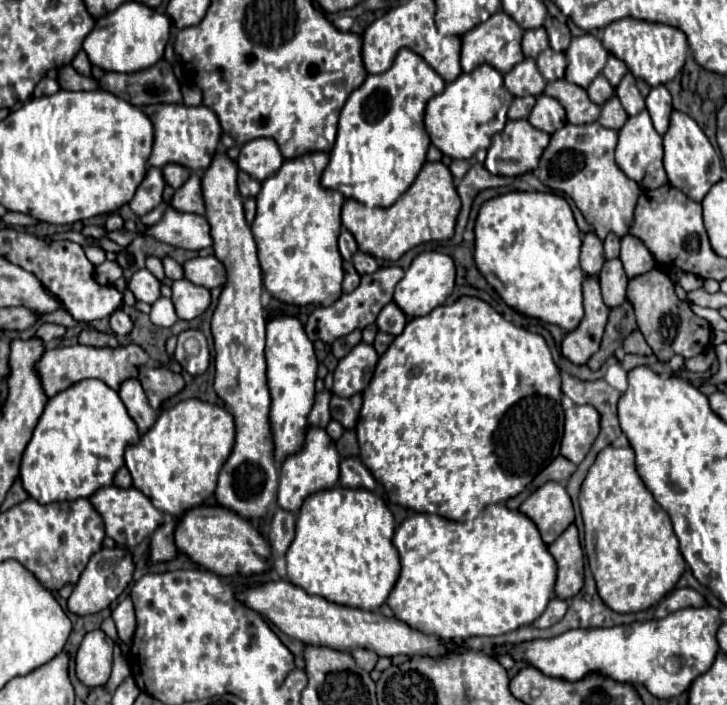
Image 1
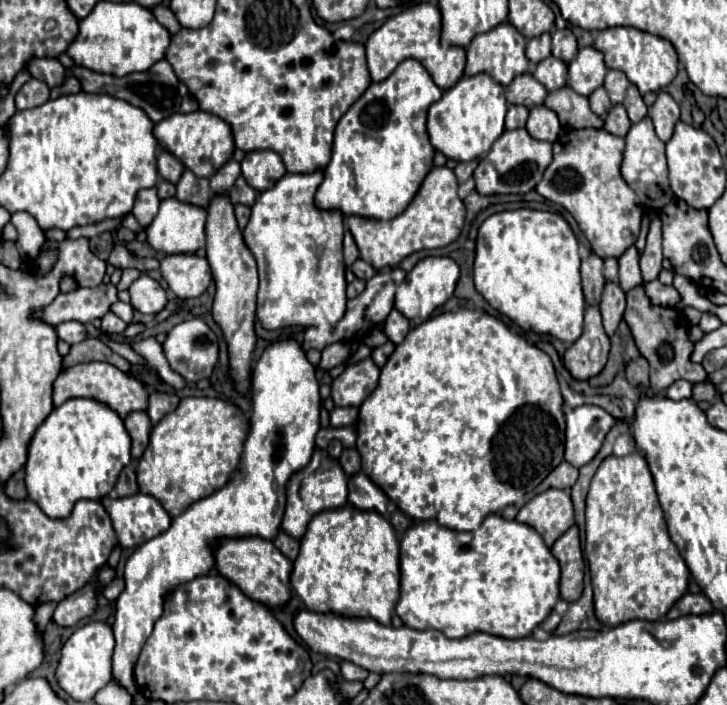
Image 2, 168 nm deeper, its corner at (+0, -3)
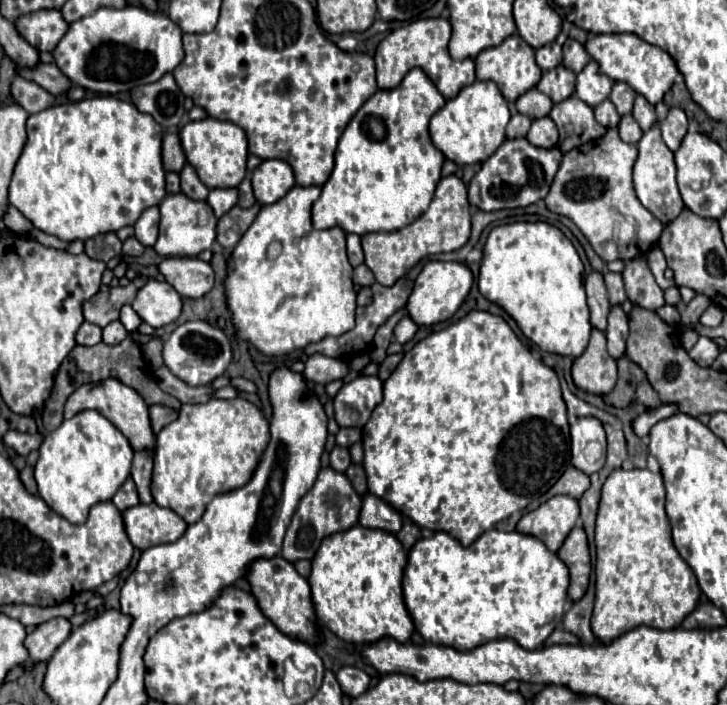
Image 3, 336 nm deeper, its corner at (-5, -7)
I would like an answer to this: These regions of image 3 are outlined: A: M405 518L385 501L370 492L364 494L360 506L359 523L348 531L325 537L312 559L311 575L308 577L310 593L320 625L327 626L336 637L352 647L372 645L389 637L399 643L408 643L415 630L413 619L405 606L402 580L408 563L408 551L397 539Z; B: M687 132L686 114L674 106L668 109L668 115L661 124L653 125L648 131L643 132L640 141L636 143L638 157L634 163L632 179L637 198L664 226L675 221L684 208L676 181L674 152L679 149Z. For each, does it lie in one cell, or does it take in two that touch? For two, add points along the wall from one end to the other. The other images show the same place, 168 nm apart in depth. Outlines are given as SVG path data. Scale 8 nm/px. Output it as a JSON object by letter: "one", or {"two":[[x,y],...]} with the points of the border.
{"A":{"two":[[357,524],[367,528],[381,529],[396,536]]},"B":{"two":[[660,124],[661,138],[673,152]]}}

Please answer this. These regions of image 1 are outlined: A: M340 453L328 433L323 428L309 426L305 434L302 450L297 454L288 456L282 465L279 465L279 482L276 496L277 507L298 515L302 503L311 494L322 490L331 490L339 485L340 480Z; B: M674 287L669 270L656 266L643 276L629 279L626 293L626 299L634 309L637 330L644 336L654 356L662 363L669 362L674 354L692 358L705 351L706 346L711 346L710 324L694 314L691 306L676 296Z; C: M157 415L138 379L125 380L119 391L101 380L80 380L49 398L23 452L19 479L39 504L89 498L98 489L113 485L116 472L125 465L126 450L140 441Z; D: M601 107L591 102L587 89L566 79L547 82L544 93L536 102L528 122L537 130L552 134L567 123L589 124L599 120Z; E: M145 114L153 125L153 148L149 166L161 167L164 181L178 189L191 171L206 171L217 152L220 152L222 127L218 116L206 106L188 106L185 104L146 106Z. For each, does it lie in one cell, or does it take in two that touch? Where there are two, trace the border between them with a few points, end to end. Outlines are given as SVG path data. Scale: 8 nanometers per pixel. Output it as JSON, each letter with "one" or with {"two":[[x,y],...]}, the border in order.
{"A":"one","B":"one","C":{"two":[[117,391],[125,410],[134,422],[140,435]]},"D":{"two":[[543,93],[553,97],[563,107],[567,122]]},"E":{"two":[[160,166],[172,162],[179,163],[191,170]]}}

